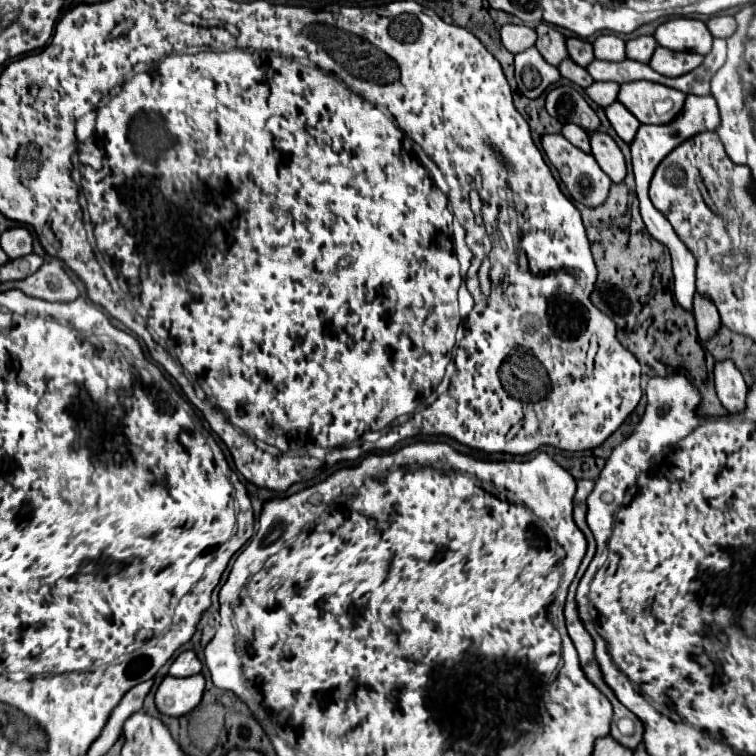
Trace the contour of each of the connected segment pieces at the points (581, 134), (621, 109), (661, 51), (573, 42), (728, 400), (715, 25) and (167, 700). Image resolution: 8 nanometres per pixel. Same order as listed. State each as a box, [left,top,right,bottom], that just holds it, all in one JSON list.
[[561,124,589,152],[605,102,641,144],[649,48,703,76],[567,38,593,66],[715,360,747,412],[707,16,737,38],[155,674,205,716]]

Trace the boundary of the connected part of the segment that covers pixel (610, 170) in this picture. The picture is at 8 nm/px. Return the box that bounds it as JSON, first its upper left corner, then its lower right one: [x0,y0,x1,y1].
[591,132,625,182]

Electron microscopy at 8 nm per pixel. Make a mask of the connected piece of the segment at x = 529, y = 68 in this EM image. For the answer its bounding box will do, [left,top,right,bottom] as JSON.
[515,48,561,98]

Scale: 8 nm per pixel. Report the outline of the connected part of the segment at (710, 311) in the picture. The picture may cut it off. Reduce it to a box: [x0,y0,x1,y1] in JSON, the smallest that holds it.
[693,294,721,342]

